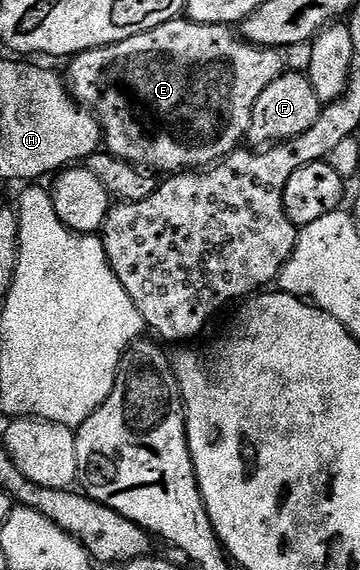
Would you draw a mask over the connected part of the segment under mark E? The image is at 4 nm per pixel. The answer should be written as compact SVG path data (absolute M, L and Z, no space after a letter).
M177 18L170 22L162 22L162 26L154 26L154 30L149 32L134 34L122 42L114 42L101 48L91 48L85 52L79 52L77 56L71 57L69 64L72 65L69 66L68 72L66 71L66 83L72 95L76 97L76 102L83 104L99 120L102 144L110 155L144 170L175 174L189 170L203 170L241 147L242 141L248 134L250 118L254 110L254 102L258 102L258 94L262 94L262 90L266 90L266 86L270 86L270 82L274 82L274 78L278 78L286 71L284 56L285 53L281 49L260 48L257 44L249 44L229 25L199 24L187 18Z

